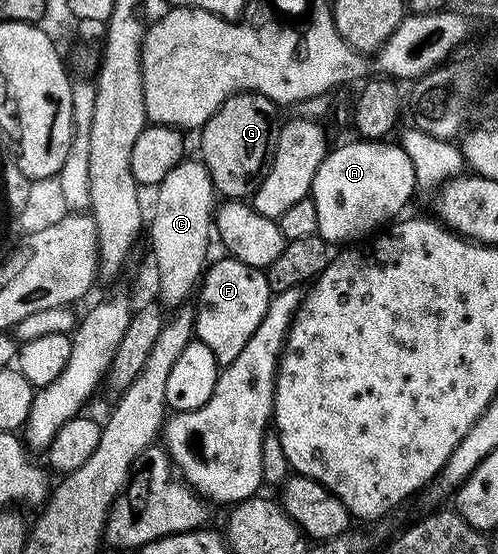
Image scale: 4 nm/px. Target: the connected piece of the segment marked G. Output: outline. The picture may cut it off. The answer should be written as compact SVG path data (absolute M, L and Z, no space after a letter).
M241 91L227 97L209 120L199 129L201 135L200 162L205 164L213 182L213 190L218 196L229 201L249 201L263 185L267 169L273 164L273 154L277 148L278 104L272 103L257 91Z

